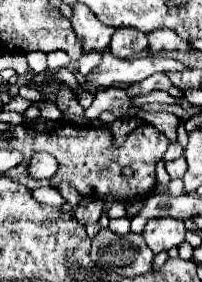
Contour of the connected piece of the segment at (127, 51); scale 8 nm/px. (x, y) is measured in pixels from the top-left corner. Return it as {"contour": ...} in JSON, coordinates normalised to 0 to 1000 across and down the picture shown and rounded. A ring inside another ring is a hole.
{"contour":[[[579,99],[540,156],[540,184],[579,206],[678,199],[718,170],[728,170],[728,128],[668,99]]]}

